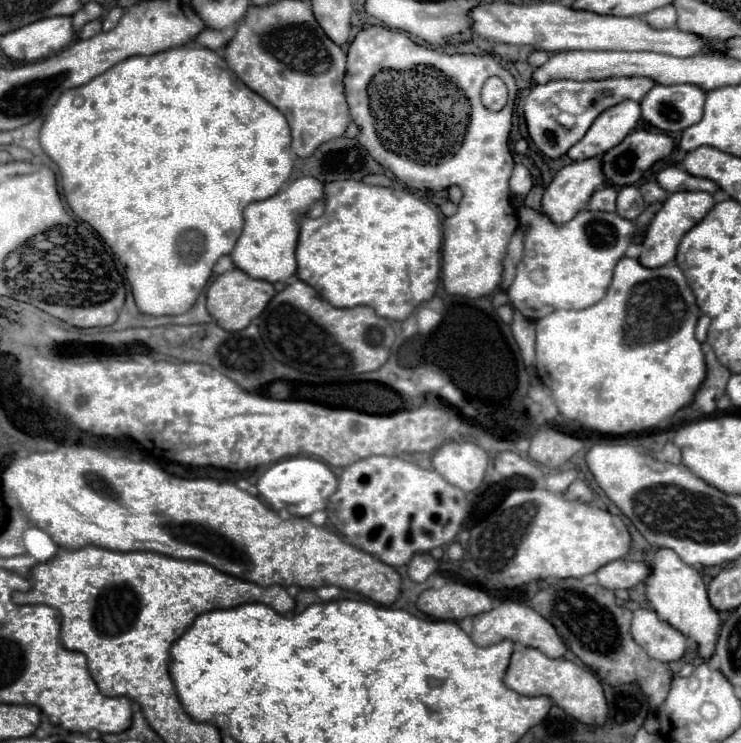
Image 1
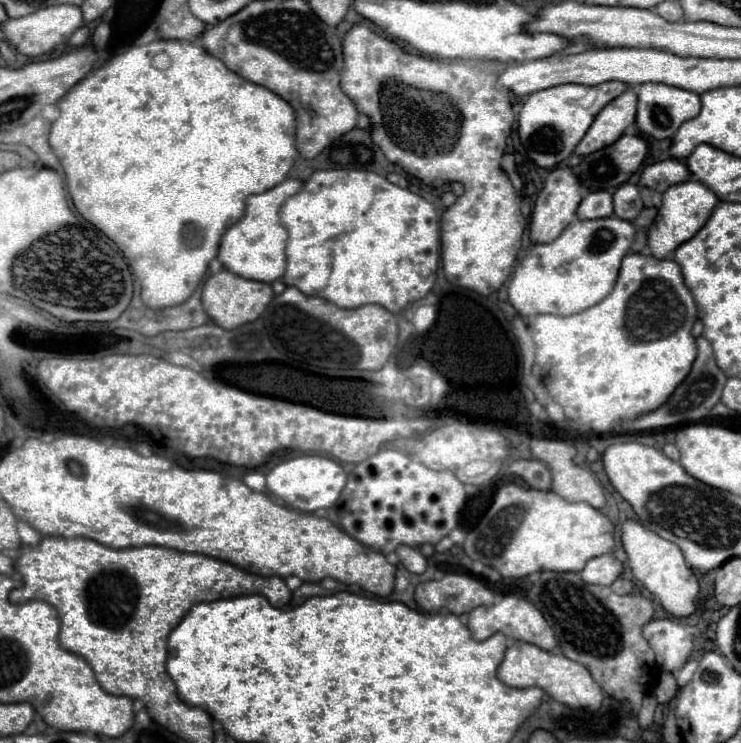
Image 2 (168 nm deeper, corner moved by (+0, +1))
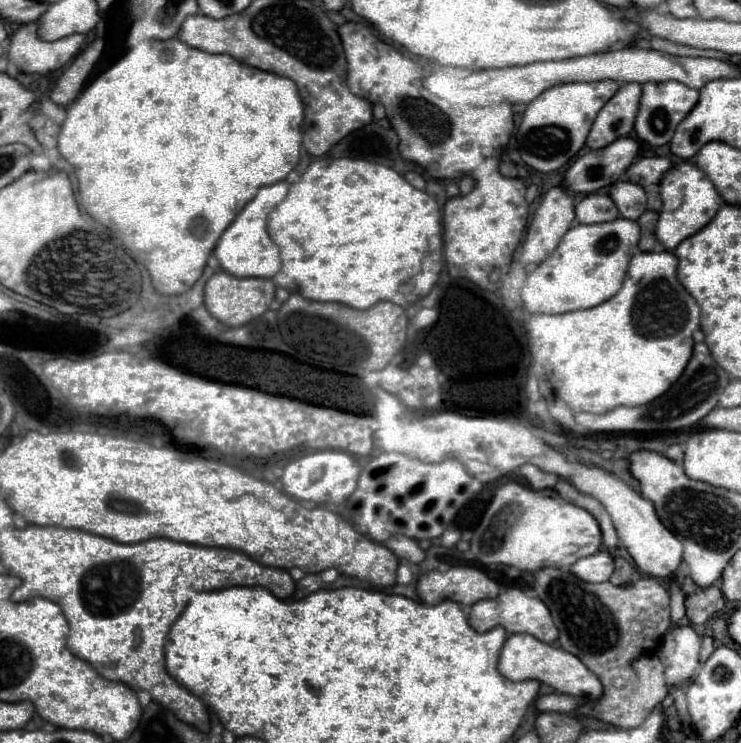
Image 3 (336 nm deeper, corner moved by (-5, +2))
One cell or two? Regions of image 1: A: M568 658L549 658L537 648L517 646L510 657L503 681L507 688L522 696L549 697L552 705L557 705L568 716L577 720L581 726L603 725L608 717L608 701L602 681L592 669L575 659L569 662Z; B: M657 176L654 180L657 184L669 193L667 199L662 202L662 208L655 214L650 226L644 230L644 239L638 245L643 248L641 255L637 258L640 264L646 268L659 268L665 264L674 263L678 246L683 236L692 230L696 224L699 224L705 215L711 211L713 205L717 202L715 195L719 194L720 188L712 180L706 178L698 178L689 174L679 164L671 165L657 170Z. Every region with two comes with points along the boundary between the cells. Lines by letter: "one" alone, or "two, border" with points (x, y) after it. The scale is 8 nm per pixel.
A: one
B: two, border (669, 194), (679, 190), (703, 190), (714, 195)

